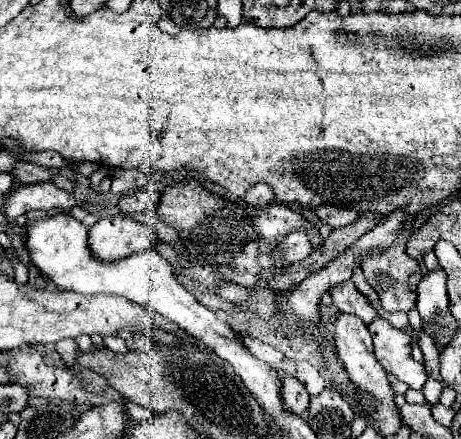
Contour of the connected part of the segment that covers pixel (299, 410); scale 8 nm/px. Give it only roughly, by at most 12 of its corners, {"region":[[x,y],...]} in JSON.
{"region":[[279,374],[287,410],[303,414],[309,392],[297,378]]}

